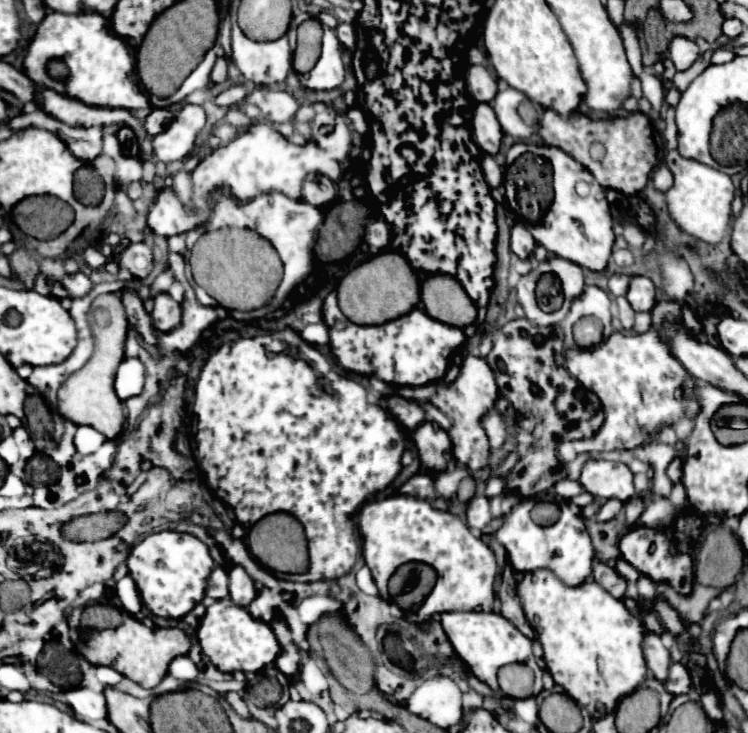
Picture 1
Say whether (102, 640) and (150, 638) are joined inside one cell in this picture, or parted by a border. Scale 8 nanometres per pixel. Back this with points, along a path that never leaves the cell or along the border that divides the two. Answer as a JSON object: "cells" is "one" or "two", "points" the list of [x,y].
{"cells":"one","points":[[126,646]]}

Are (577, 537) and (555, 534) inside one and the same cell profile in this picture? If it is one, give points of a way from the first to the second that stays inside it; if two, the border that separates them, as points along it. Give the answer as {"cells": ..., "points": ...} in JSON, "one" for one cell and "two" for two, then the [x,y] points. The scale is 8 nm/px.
{"cells":"one","points":[[554,538]]}

